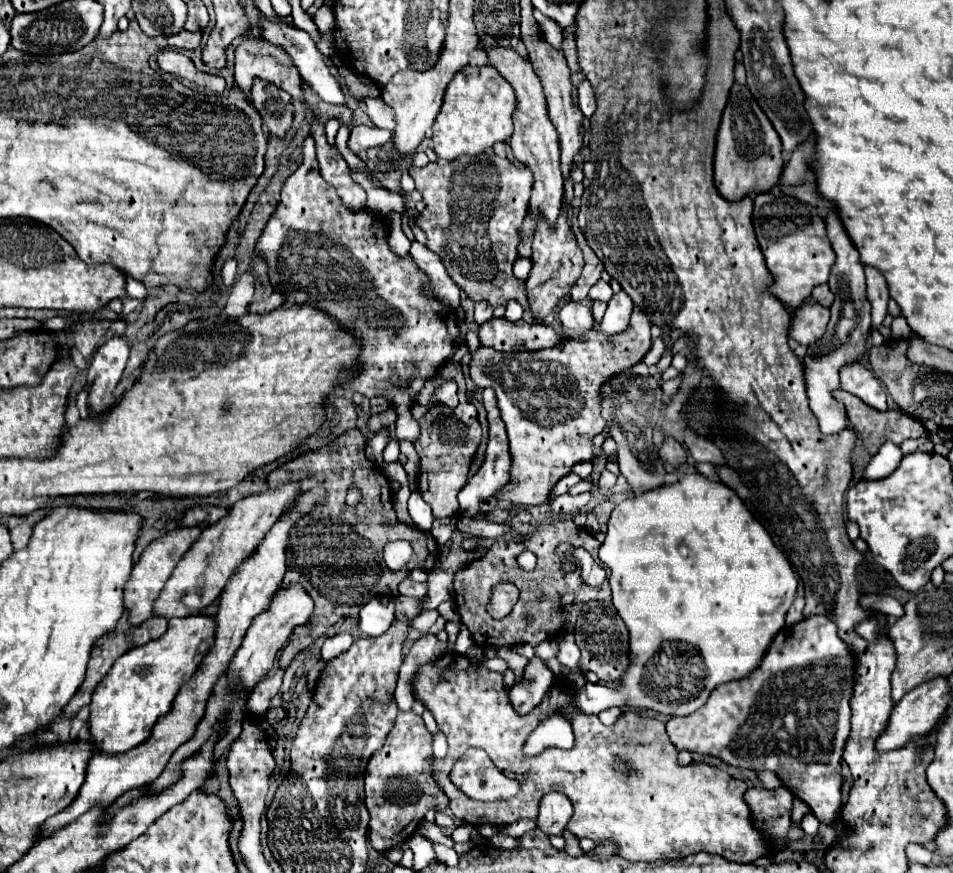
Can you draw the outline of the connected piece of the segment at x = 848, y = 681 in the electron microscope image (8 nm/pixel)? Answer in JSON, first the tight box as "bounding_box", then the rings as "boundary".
{"bounding_box":[666,614,856,832],"boundary":[[[824,614],[808,616],[794,626],[782,628],[774,636],[766,656],[750,676],[716,686],[710,692],[708,702],[694,714],[670,716],[666,730],[678,750],[688,748],[712,754],[738,768],[772,770],[796,798],[810,806],[812,814],[820,822],[832,822],[836,832],[840,832],[840,760],[844,744],[850,736],[850,698],[854,692],[854,678],[856,656],[848,644],[840,640],[836,622]]]}

